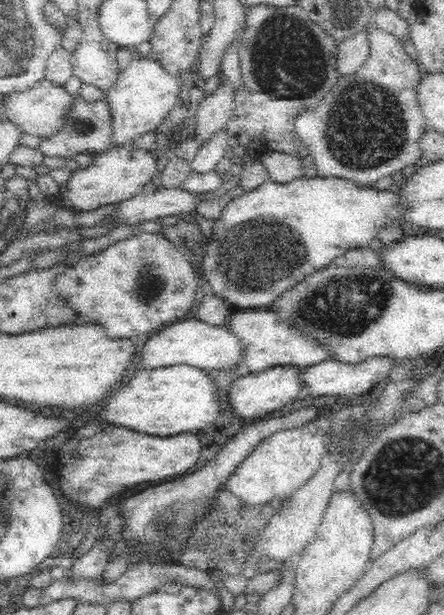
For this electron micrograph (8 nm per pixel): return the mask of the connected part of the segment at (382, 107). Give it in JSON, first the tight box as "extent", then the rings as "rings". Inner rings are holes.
{"extent":[295,24,428,188],"rings":[[[370,24],[368,29],[370,29],[370,52],[368,58],[353,73],[339,75],[336,84],[330,88],[326,93],[326,96],[323,96],[313,109],[302,111],[295,120],[295,131],[298,133],[303,146],[306,147],[308,153],[312,154],[312,158],[314,158],[314,163],[312,165],[314,166],[314,170],[316,170],[314,176],[317,178],[331,177],[338,180],[350,181],[350,183],[356,185],[358,188],[365,188],[382,178],[391,176],[393,172],[399,172],[407,166],[417,166],[424,162],[424,156],[419,145],[419,140],[428,129],[426,119],[417,103],[415,95],[415,84],[422,73],[422,69],[418,62],[412,60],[408,55],[408,52],[406,52],[402,45],[404,41],[402,38],[396,37],[390,32],[384,32],[383,30],[375,28],[373,24]]]}

